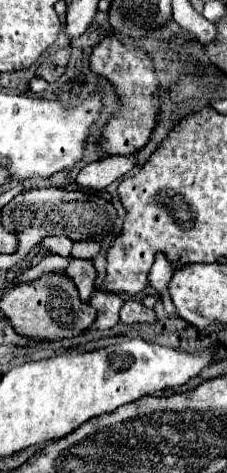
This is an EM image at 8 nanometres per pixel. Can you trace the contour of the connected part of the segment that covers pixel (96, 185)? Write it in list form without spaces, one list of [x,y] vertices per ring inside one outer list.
[[[108,156],[100,162],[84,166],[80,170],[80,174],[76,176],[76,182],[84,188],[104,190],[110,182],[128,174],[130,168],[134,166],[134,162],[136,162],[134,156]]]

